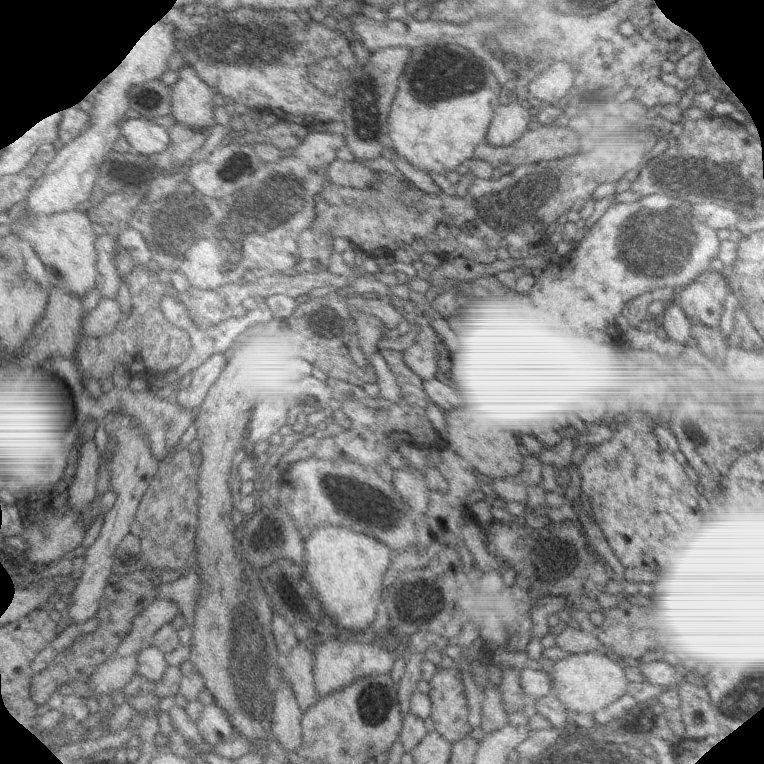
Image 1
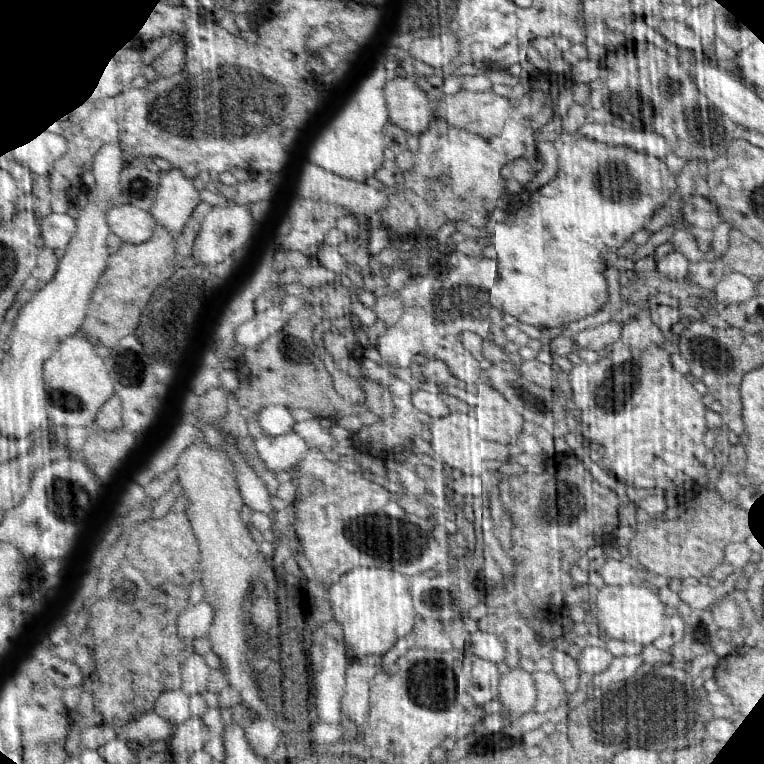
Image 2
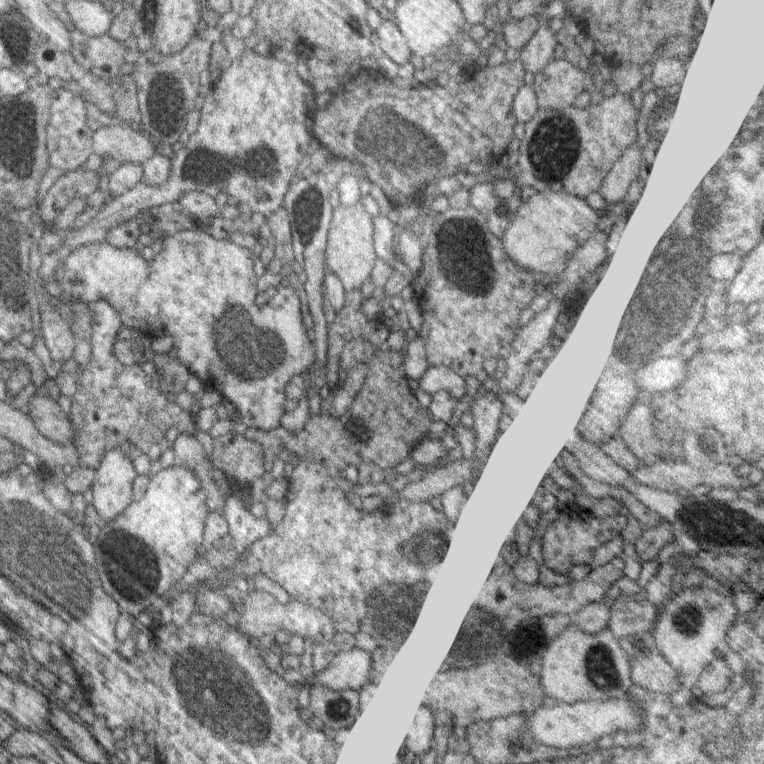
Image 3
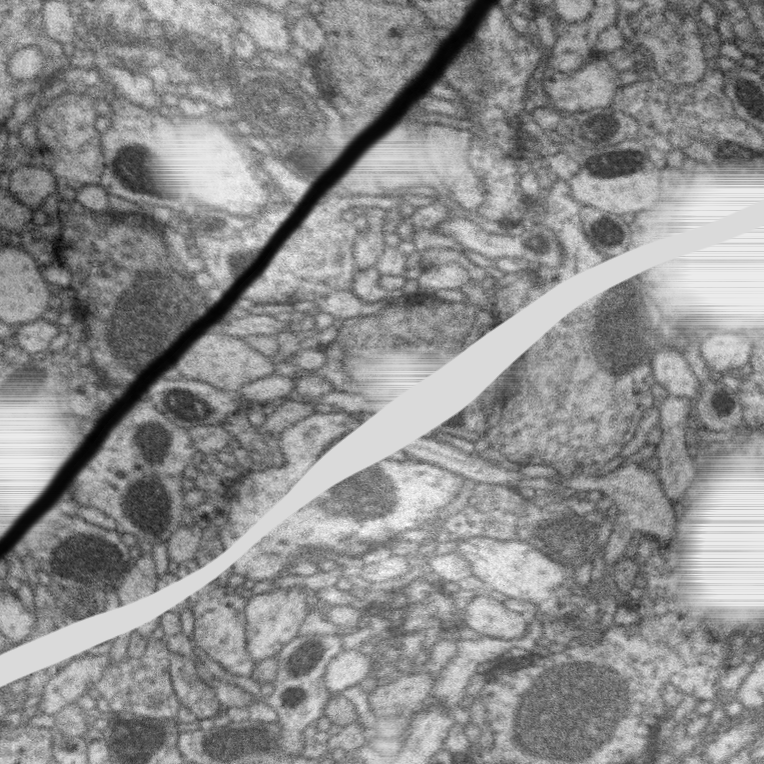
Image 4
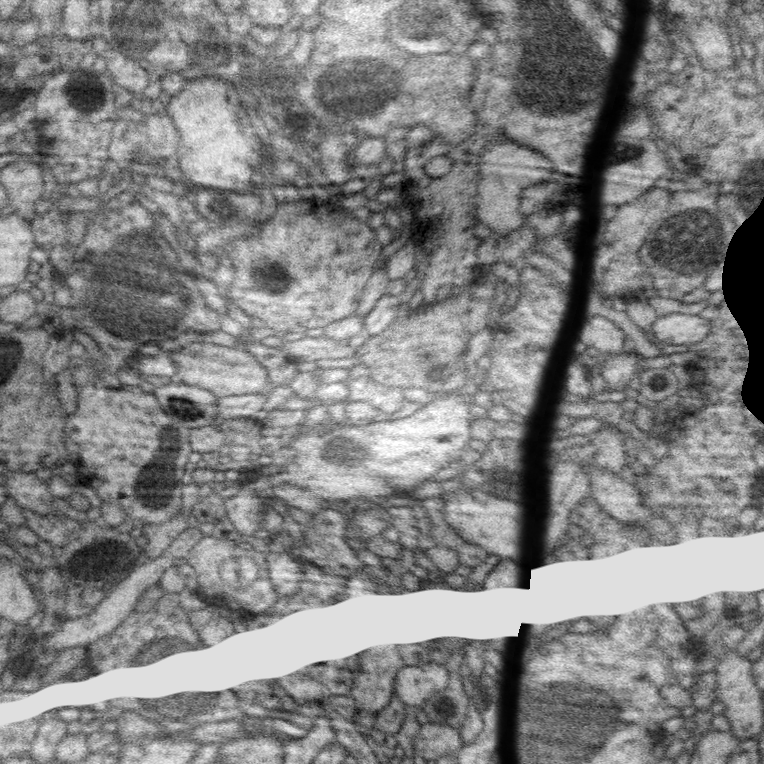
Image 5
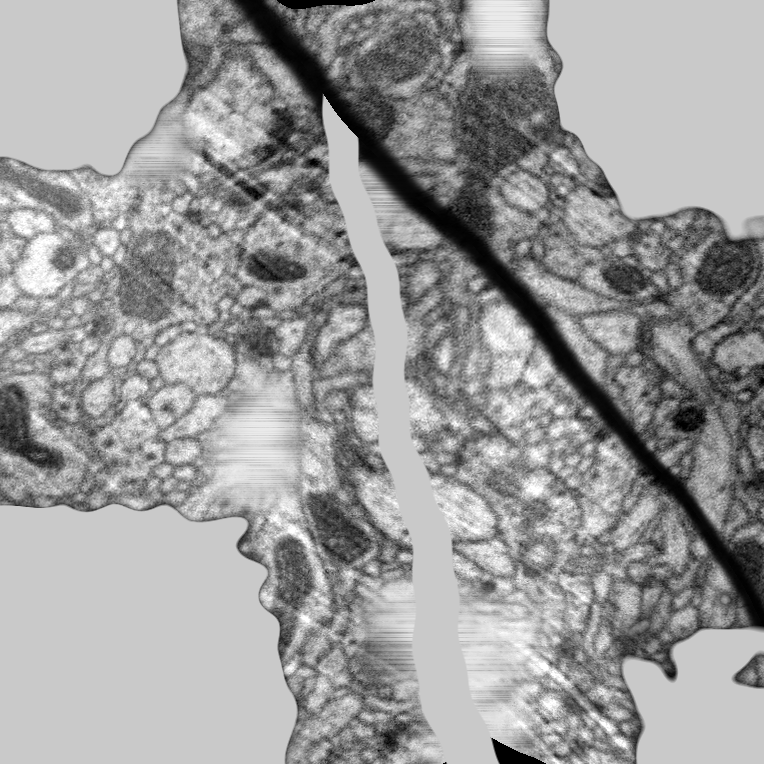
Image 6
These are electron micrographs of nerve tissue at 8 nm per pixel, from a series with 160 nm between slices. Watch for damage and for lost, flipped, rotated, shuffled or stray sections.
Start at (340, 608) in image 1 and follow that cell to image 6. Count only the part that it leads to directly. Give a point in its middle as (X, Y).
(231, 112)

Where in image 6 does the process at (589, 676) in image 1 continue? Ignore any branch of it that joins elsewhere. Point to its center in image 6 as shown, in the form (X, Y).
(48, 264)

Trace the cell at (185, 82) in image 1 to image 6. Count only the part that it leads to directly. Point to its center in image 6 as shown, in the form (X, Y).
(619, 332)

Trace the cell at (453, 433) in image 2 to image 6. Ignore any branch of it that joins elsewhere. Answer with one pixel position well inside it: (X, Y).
(206, 364)

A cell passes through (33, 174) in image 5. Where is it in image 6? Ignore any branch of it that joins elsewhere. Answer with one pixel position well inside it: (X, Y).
(28, 223)

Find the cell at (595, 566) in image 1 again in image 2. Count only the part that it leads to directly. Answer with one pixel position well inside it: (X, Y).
(556, 515)

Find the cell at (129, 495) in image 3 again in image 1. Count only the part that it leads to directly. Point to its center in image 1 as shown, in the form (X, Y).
(509, 123)

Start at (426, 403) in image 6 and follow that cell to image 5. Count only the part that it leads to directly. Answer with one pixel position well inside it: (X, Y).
(362, 391)

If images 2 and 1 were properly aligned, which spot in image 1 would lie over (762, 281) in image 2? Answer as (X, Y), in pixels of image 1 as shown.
(761, 378)

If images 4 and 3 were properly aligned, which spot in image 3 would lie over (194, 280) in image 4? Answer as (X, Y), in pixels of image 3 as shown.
(458, 187)

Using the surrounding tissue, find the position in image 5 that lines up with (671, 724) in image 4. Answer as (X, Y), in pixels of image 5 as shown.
(681, 741)

